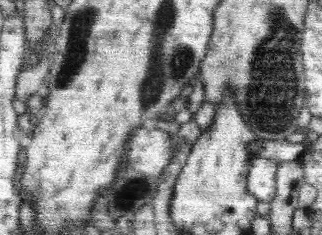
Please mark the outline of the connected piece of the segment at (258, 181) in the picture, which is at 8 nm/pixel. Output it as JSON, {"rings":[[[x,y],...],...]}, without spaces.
{"rings":[[[259,154],[254,160],[248,176],[248,189],[263,202],[276,197],[277,165],[274,160],[265,159]]]}

